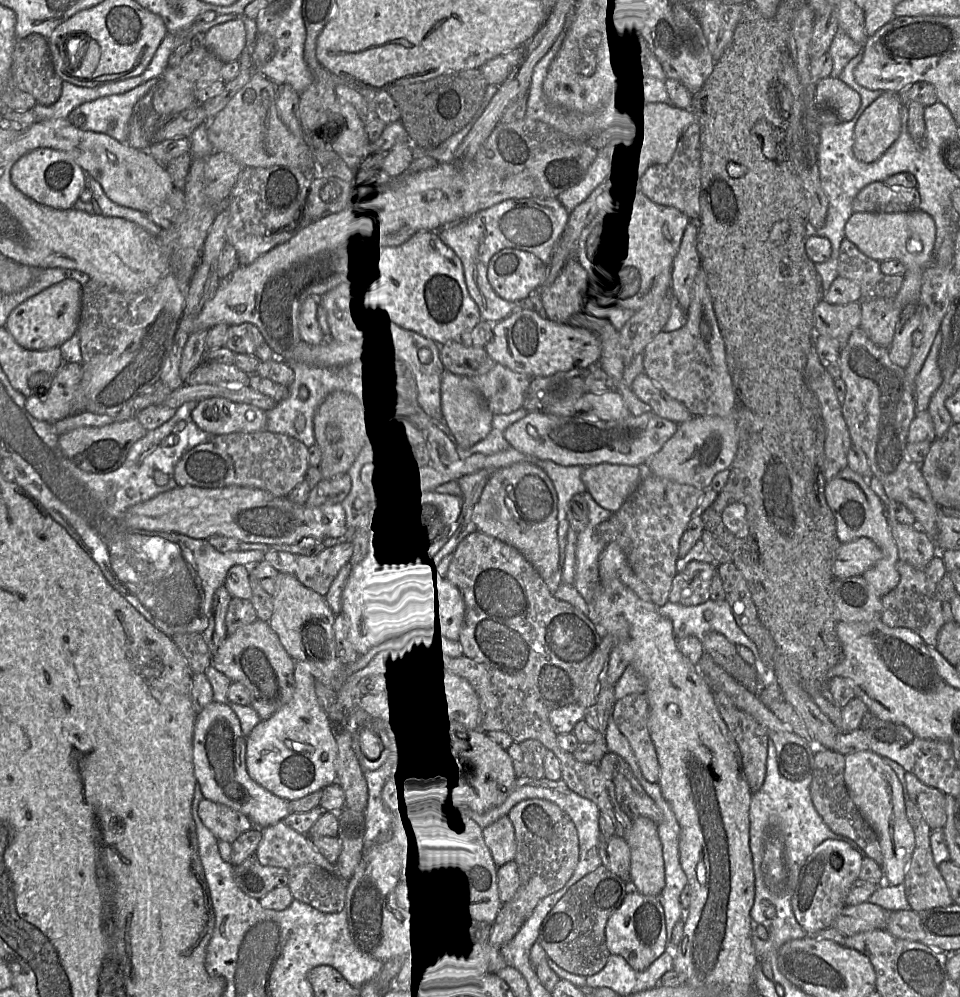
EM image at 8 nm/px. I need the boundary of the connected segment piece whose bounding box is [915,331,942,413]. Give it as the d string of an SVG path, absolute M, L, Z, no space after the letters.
M939 331L933 341L931 350L915 382L915 411L926 411L931 397L942 383L942 375L937 363L942 334Z

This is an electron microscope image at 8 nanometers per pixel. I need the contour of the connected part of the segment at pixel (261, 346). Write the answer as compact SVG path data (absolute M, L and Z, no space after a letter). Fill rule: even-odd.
M251 323L230 326L227 331L226 346L235 354L253 355L260 361L274 358L273 351L261 332Z

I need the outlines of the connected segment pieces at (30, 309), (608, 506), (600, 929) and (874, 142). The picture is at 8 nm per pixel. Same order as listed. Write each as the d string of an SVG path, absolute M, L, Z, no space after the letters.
M74 279L62 280L28 298L9 314L5 327L28 350L60 347L78 330L83 286Z
M601 463L585 467L581 479L587 492L602 508L616 513L637 489L642 481L642 476L637 466Z
M600 865L572 885L544 918L537 942L547 957L565 971L579 976L600 972L611 955L605 936L608 918L622 905L630 884Z
M884 91L862 113L854 129L853 151L864 163L879 159L901 133L902 100L897 92Z

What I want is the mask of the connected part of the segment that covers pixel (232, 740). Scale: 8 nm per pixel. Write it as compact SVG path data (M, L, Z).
M214 700L197 713L193 732L193 765L204 798L246 815L253 828L267 828L283 821L290 813L297 813L290 810L289 801L274 795L249 776L246 736L237 714L228 704Z

